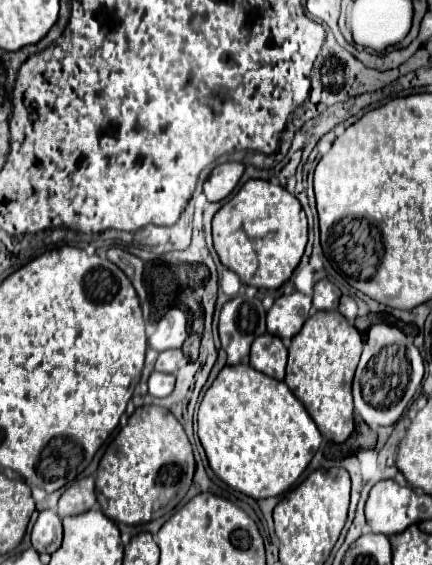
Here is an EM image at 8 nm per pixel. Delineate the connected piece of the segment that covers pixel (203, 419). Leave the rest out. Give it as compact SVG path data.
M224 366L198 410L198 436L214 474L256 500L286 492L306 470L322 436L290 388L252 366Z

